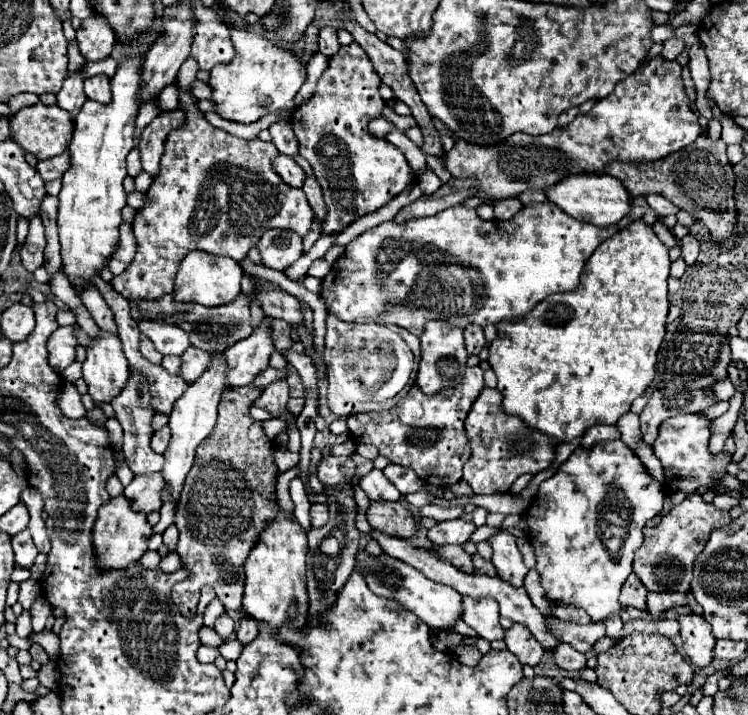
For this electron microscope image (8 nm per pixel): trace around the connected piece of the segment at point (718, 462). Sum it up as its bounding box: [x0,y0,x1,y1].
[652,415,732,497]

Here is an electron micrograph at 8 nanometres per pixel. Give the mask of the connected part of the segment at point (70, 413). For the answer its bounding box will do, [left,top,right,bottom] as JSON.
[58,383,86,419]

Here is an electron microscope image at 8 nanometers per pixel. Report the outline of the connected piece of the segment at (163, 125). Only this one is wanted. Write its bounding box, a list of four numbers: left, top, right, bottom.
[140,111,184,177]

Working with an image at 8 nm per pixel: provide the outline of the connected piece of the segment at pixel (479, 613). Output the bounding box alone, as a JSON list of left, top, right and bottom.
[462,597,504,641]

